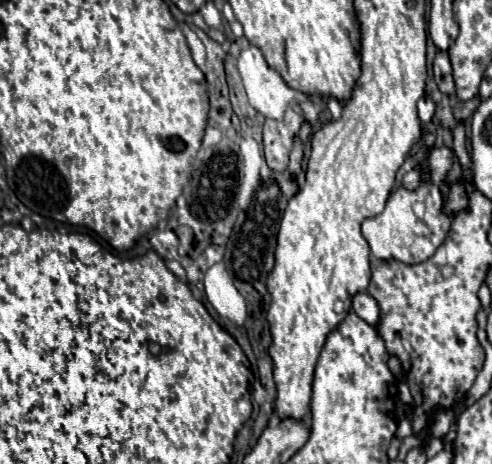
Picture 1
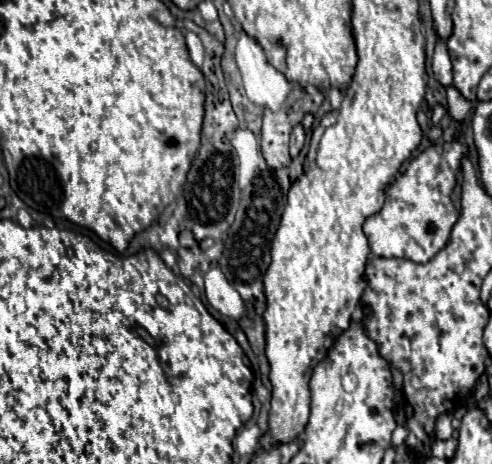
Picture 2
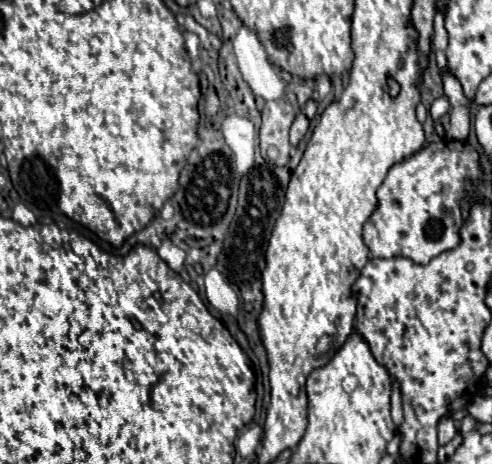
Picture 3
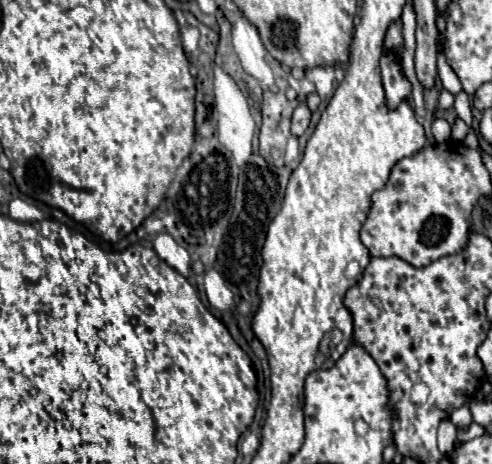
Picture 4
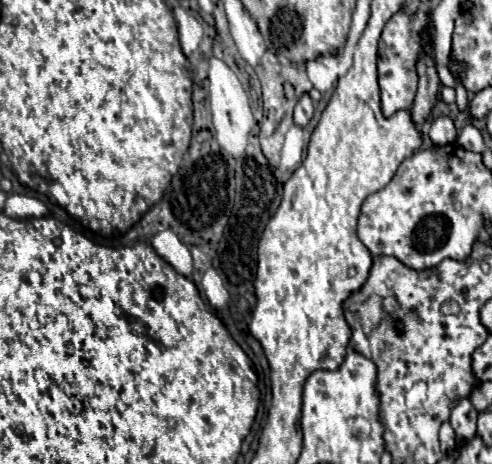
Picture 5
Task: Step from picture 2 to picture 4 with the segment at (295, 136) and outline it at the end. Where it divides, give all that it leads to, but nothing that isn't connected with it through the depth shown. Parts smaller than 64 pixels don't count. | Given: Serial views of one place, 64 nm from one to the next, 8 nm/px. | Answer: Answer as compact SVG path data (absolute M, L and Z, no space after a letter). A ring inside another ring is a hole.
M306 102L298 104L298 108L294 110L294 116L292 116L292 134L302 136L304 130L308 128L308 124L310 124L310 116L312 116L312 112L306 106Z

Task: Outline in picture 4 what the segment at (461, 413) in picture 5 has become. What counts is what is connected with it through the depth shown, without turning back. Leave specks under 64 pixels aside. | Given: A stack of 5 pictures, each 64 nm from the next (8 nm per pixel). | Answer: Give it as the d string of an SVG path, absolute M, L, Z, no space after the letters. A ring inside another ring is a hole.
M460 406L460 408L456 408L456 412L452 412L450 420L458 430L466 432L470 428L470 424L472 424L472 412L470 412L468 406Z

